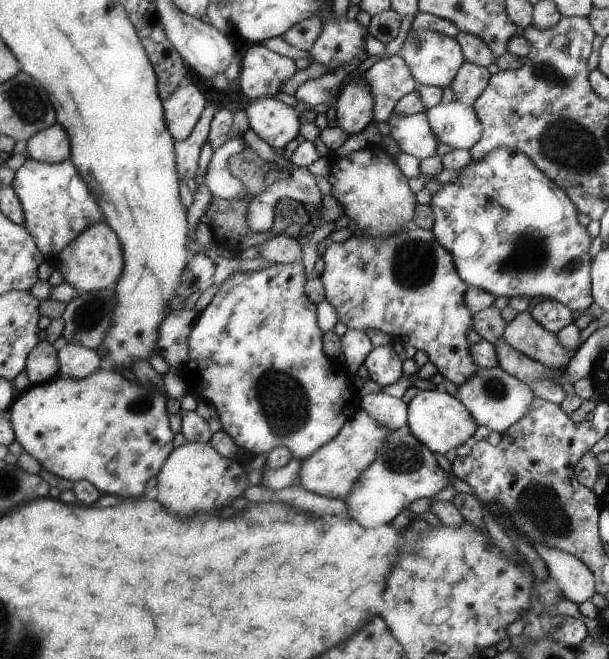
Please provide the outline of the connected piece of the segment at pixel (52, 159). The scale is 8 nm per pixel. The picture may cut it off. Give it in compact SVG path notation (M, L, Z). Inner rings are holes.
M60 122L42 130L27 146L28 154L46 163L60 163L72 159L73 143L71 135Z

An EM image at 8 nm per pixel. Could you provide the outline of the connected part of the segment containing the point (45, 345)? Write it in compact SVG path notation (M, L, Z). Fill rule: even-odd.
M43 341L29 358L27 374L33 386L53 382L60 375L59 352L54 344Z

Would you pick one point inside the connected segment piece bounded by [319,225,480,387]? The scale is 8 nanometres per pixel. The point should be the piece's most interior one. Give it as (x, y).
(406, 285)

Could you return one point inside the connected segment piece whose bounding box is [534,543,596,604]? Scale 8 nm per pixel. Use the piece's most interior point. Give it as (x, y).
(576, 582)

